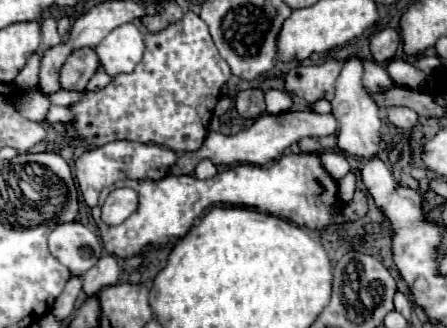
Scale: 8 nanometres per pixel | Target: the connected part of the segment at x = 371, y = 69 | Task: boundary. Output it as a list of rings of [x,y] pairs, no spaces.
[[[366,61],[364,63],[364,87],[370,93],[378,93],[380,89],[390,89],[394,85],[394,81],[390,79],[390,75],[386,73],[386,69],[374,61]]]

